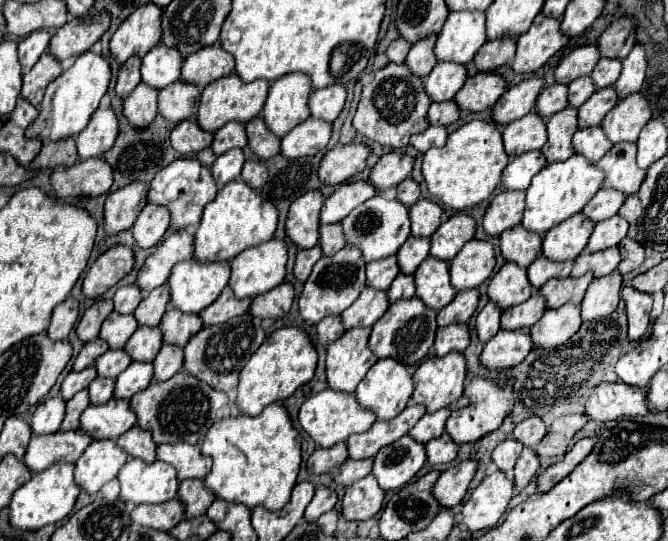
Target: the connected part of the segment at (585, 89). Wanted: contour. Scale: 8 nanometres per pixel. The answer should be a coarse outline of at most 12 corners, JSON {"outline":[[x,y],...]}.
{"outline":[[590,76],[568,86],[568,106],[580,108],[592,94]]}

